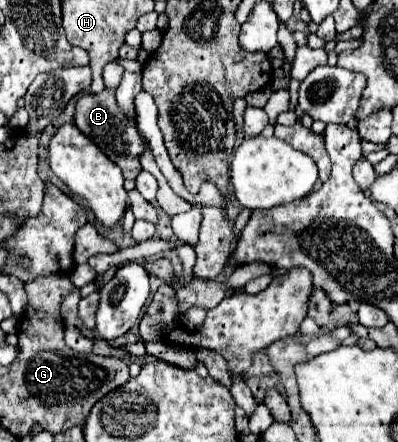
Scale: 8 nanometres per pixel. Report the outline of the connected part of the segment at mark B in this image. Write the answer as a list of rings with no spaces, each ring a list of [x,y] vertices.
[[[104,88],[100,94],[82,94],[76,102],[74,122],[76,126],[114,162],[122,168],[124,178],[138,176],[138,160],[146,148],[146,140],[140,136],[136,120],[126,116],[114,98],[114,88]]]

